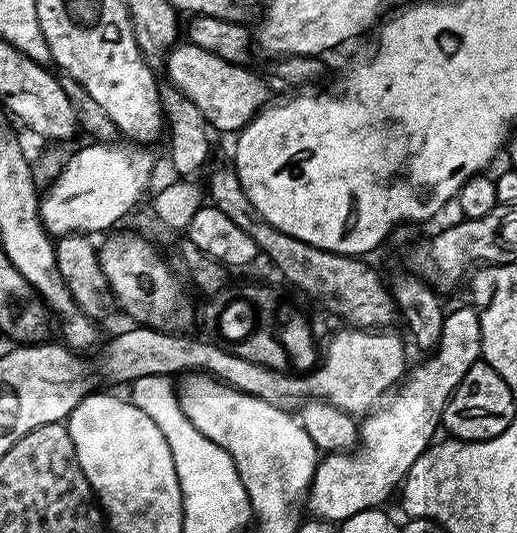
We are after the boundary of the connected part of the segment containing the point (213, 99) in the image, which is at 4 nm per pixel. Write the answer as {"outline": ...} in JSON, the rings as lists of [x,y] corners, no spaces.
{"outline":[[[178,43],[166,52],[163,58],[165,73],[169,76],[168,84],[177,89],[203,115],[210,130],[236,135],[252,121],[266,105],[270,104],[269,85],[257,73],[252,73],[245,65],[232,65],[229,61],[203,51],[188,43]]]}

